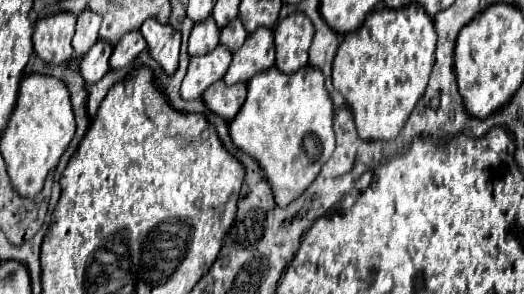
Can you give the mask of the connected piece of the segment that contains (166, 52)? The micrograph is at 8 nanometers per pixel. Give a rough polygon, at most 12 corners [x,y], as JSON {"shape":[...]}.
{"shape":[[156,19],[140,27],[166,75],[178,69],[180,33]]}

